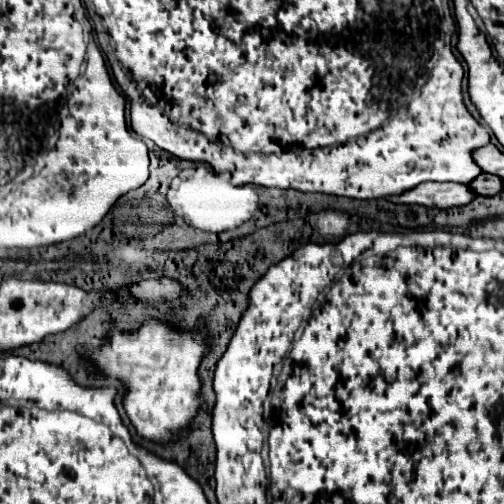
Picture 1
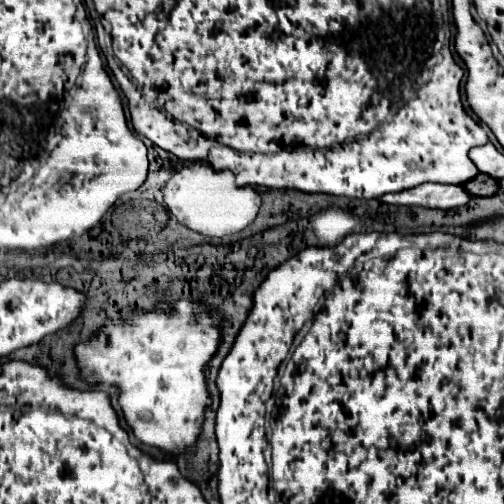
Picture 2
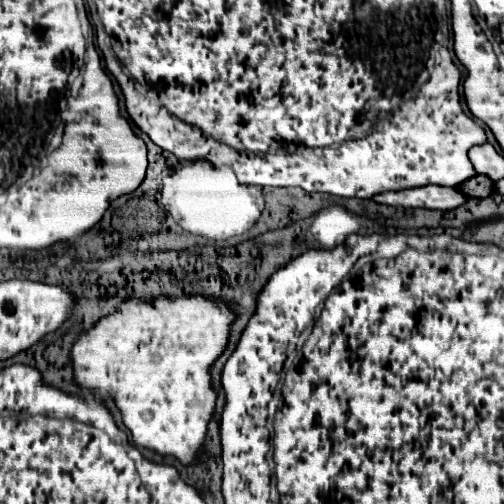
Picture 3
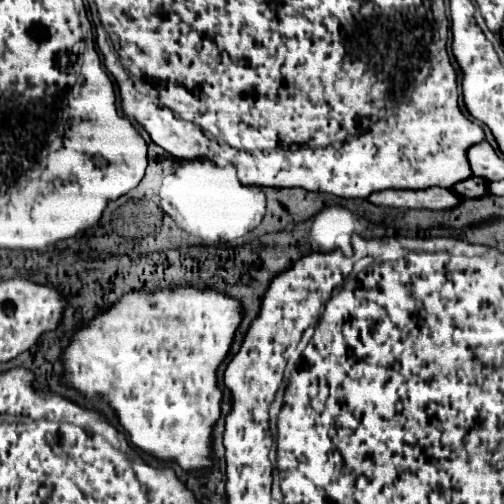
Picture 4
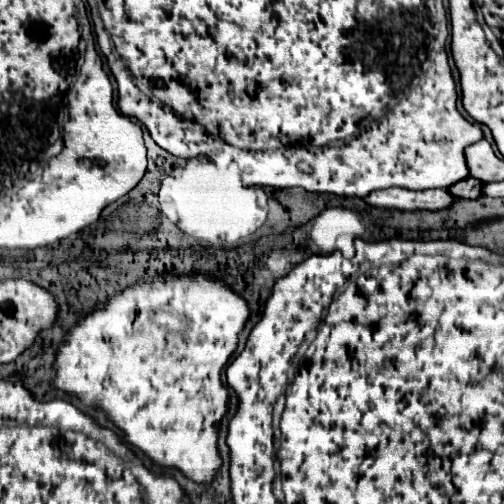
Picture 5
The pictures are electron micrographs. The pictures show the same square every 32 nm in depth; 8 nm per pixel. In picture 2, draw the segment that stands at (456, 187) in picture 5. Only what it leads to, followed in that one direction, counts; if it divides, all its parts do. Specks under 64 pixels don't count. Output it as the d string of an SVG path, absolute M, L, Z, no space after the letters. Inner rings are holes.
M478 174L476 178L472 178L470 182L464 184L464 188L472 194L472 196L492 196L500 190L498 186L498 180L492 178L492 176L484 176L484 174Z

